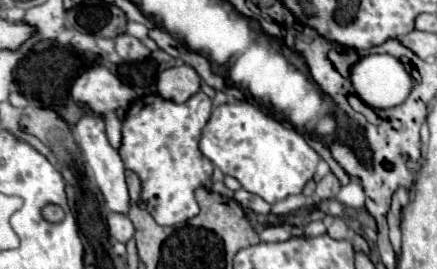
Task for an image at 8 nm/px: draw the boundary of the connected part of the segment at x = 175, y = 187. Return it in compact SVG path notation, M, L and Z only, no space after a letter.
M204 92L194 94L184 104L150 94L138 104L138 108L136 102L132 102L128 108L128 114L122 122L122 146L118 152L124 166L136 172L142 180L140 200L146 202L148 212L160 226L174 226L198 214L194 190L210 184L214 168L198 148L200 134L210 118L210 112L212 100Z

